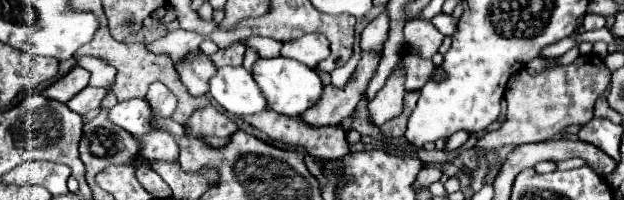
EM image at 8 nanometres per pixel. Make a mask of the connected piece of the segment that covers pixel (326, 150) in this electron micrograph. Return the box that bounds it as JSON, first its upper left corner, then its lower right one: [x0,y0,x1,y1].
[246,109,350,159]

